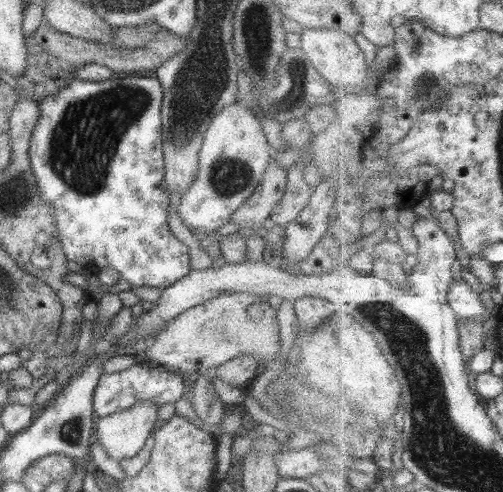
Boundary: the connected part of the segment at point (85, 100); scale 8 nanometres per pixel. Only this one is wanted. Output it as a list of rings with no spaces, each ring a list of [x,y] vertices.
[[[116,74],[107,81],[102,82],[76,79],[76,81],[72,81],[70,85],[64,87],[57,95],[45,98],[39,103],[41,115],[30,141],[29,157],[32,172],[35,174],[36,181],[38,181],[38,193],[44,199],[44,203],[52,207],[57,228],[57,239],[60,240],[64,253],[66,253],[66,259],[70,261],[70,264],[74,267],[96,265],[100,270],[107,267],[116,269],[121,274],[122,279],[126,279],[130,285],[148,285],[148,287],[156,287],[156,289],[163,291],[180,281],[182,277],[186,277],[192,269],[188,246],[182,240],[178,240],[169,227],[168,208],[170,207],[170,201],[168,190],[166,190],[166,180],[164,180],[166,165],[162,144],[162,105],[162,84],[154,77]]]

